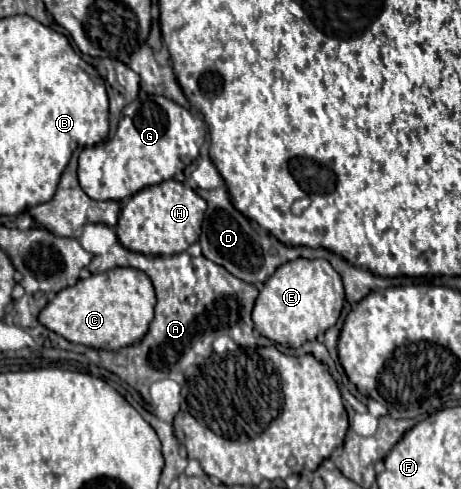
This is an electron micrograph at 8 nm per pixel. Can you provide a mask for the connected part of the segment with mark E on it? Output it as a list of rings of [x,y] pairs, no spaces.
[[[295,259],[283,263],[263,285],[255,307],[253,325],[267,339],[285,345],[301,347],[305,341],[315,339],[333,327],[341,315],[345,303],[345,291],[339,273],[327,259]]]

